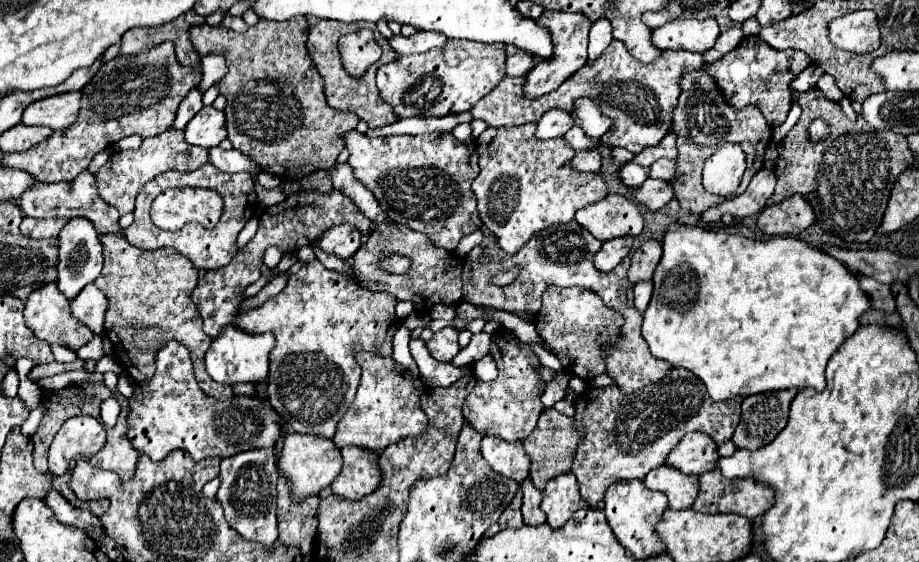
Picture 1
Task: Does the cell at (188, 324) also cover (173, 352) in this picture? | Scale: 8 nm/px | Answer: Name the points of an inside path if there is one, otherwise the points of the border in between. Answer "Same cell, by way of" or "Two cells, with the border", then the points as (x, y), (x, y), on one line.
Two cells, with the border (146, 381), (151, 380), (155, 375), (157, 352), (170, 341), (176, 340), (187, 347), (191, 362), (193, 362), (195, 378), (199, 383)

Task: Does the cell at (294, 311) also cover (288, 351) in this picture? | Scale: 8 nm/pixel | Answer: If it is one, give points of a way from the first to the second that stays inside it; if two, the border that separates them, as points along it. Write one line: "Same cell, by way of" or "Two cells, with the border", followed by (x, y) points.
Same cell, by way of (284, 348)

